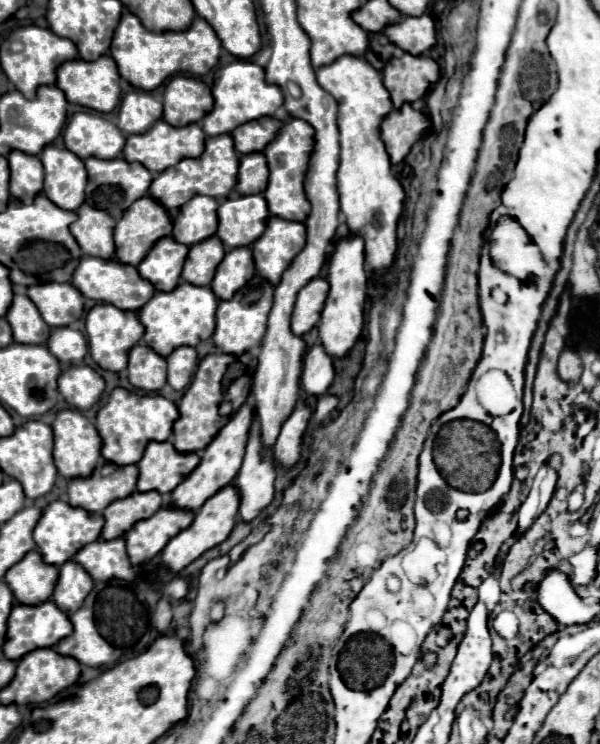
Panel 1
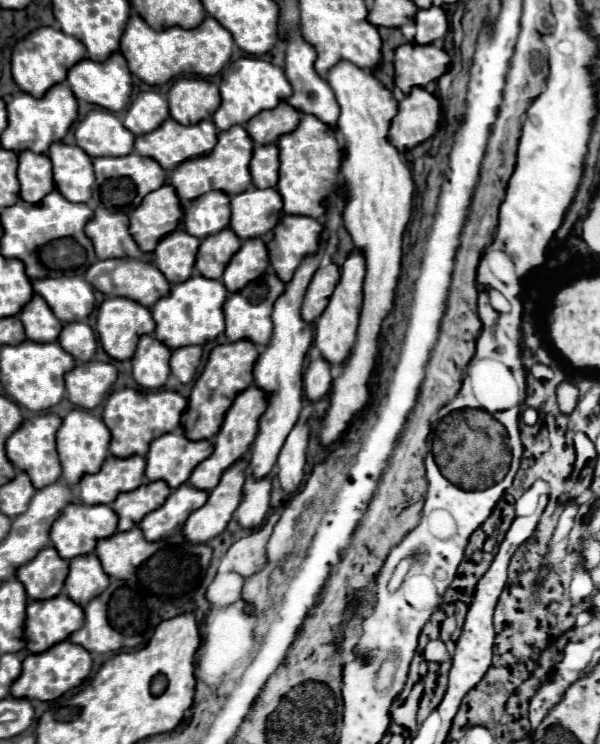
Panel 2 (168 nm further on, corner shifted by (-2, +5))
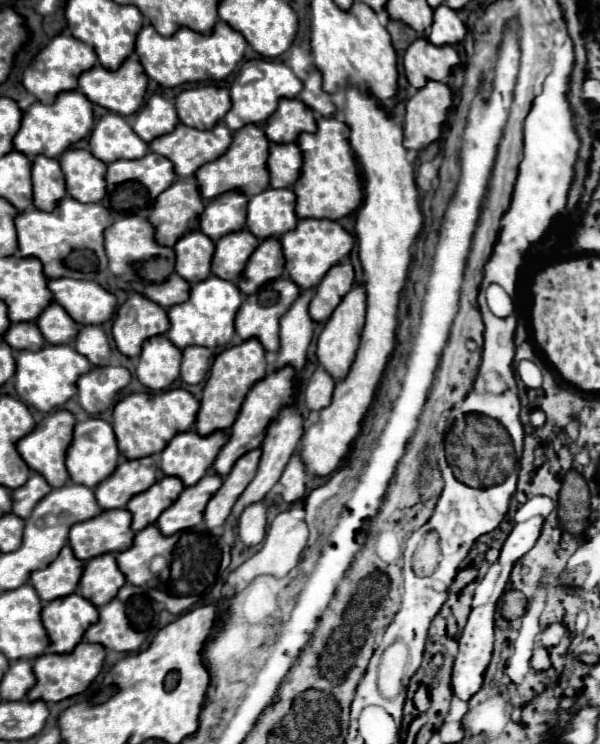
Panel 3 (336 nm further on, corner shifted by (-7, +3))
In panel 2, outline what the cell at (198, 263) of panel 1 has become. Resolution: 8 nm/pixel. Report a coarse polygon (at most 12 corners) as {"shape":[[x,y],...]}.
{"shape":[[230,229],[202,239],[196,271],[220,279],[240,239]]}

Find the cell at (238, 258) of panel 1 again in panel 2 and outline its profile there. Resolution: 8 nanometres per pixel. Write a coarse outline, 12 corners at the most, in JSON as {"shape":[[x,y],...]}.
{"shape":[[246,239],[226,265],[230,293],[266,271],[266,243]]}

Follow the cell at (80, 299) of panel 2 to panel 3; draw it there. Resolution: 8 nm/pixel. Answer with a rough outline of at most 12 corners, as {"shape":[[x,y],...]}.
{"shape":[[94,280],[49,281],[79,323],[111,319],[117,297]]}

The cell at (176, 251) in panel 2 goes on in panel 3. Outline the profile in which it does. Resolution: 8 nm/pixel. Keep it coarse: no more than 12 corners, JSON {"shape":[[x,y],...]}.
{"shape":[[191,231],[173,247],[175,273],[189,283],[211,275],[215,243]]}

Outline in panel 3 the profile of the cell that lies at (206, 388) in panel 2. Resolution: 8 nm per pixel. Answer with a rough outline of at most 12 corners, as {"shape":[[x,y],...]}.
{"shape":[[257,339],[215,357],[197,433],[229,429],[267,375]]}

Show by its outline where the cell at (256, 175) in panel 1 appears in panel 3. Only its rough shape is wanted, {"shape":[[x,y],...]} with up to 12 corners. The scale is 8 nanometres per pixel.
{"shape":[[271,143],[271,187],[293,187],[299,145]]}

